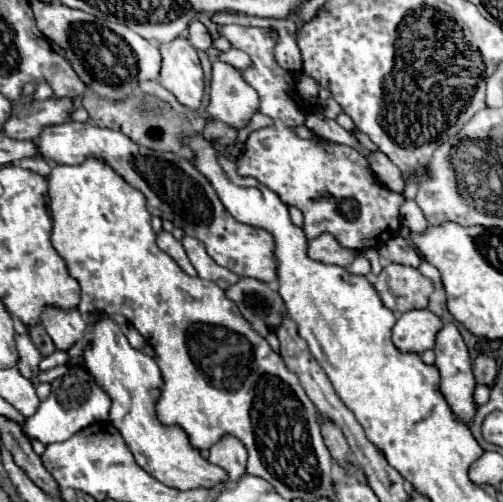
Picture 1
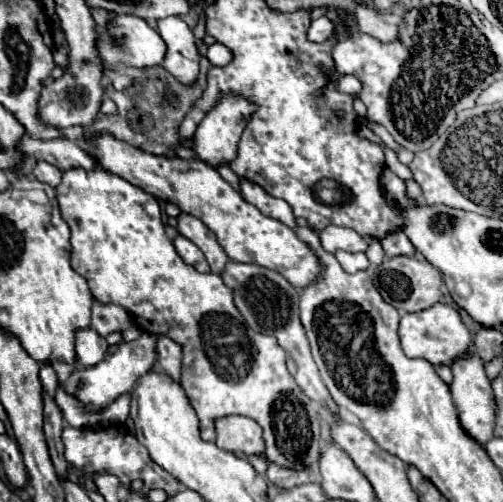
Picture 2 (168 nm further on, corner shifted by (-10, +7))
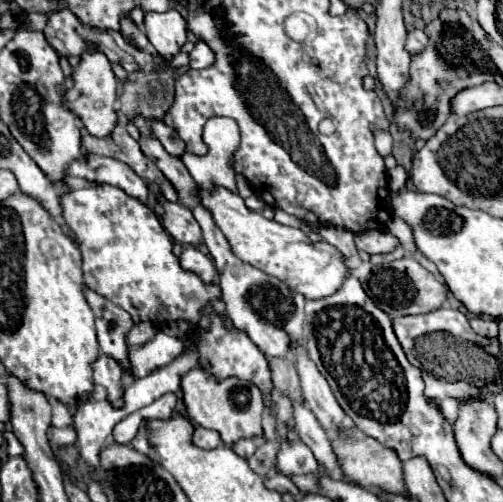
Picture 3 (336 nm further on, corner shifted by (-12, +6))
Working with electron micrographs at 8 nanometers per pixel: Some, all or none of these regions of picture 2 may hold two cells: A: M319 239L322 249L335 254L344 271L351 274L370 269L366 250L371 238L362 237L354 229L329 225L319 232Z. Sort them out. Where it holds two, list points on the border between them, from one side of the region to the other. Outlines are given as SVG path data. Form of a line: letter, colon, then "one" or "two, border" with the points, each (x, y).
A: two, border (365, 252), (349, 252), (340, 249), (335, 254)

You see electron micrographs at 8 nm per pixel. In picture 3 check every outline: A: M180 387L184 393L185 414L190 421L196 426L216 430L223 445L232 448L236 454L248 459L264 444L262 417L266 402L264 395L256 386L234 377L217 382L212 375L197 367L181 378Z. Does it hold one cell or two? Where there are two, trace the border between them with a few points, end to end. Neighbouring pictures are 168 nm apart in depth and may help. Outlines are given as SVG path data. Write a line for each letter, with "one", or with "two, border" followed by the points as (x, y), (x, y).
A: two, border (262, 435), (239, 439), (229, 446)

